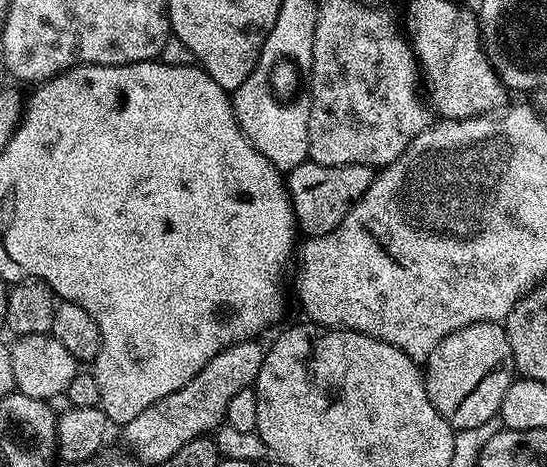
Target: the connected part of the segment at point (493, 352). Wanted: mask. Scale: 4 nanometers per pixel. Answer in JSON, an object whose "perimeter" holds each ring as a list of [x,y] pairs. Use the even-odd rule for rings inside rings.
{"perimeter":[[[485,320],[448,334],[424,362],[424,375],[432,406],[436,406],[440,415],[456,430],[480,426],[495,419],[504,394],[516,379],[505,327]]]}

